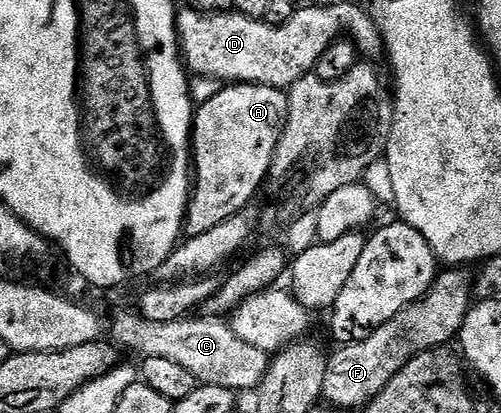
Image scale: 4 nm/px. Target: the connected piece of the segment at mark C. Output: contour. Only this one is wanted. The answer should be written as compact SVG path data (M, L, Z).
M119 309L114 313L110 325L108 322L107 335L114 346L135 351L142 358L164 357L182 365L204 386L231 388L238 393L243 393L245 389L256 390L271 362L268 352L248 345L226 322L197 318L155 322L141 318L134 310Z

